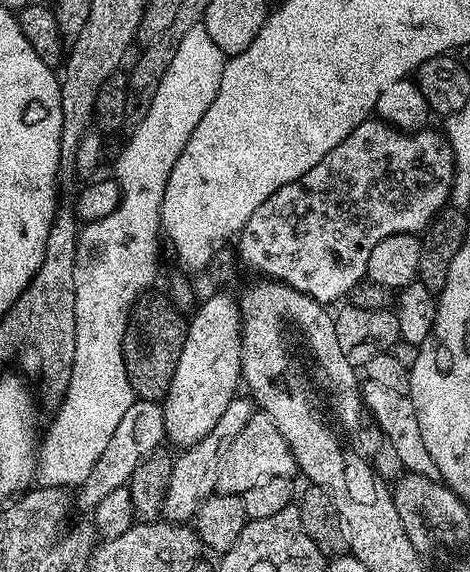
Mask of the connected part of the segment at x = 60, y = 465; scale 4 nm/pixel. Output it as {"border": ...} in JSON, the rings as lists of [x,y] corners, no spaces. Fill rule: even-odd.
{"border":[[[205,25],[193,27],[184,33],[180,45],[176,45],[176,57],[172,57],[172,65],[168,65],[168,73],[164,73],[164,81],[160,81],[160,89],[156,89],[156,97],[152,97],[148,114],[144,116],[144,121],[133,124],[131,131],[134,132],[118,155],[118,164],[112,175],[122,191],[119,207],[111,216],[87,222],[78,232],[78,252],[74,266],[76,357],[72,361],[72,381],[68,381],[66,396],[53,412],[50,432],[41,436],[40,448],[36,453],[36,483],[39,487],[81,487],[88,473],[92,473],[92,465],[100,461],[100,453],[104,453],[112,433],[116,433],[116,425],[120,425],[128,405],[134,403],[136,396],[128,381],[122,348],[126,329],[130,325],[130,311],[134,302],[149,288],[146,286],[153,281],[158,271],[158,235],[160,239],[162,222],[160,209],[172,165],[176,165],[176,157],[184,153],[184,145],[188,145],[192,129],[200,125],[200,117],[208,113],[208,105],[216,101],[216,89],[220,89],[220,77],[224,77],[227,58],[216,41],[212,41]]]}

